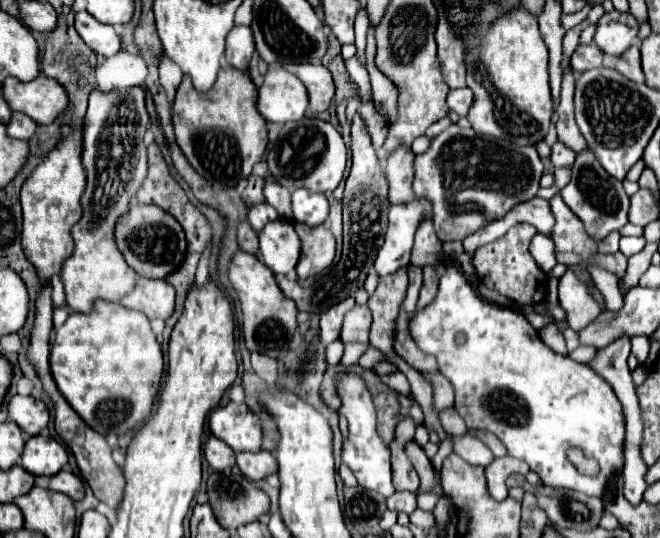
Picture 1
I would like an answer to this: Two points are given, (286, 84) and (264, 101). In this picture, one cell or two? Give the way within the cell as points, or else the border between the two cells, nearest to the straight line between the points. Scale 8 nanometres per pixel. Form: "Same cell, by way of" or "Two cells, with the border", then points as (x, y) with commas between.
Same cell, by way of (277, 96)

